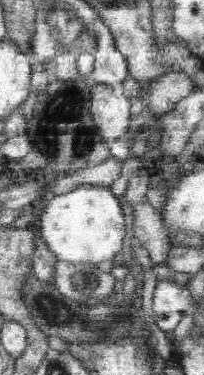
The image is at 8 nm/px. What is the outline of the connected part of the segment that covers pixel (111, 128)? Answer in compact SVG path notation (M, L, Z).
M91 84L91 102L90 112L94 118L94 124L98 128L99 135L108 143L124 136L128 132L130 126L130 101L124 93L114 92L111 85L106 84Z

